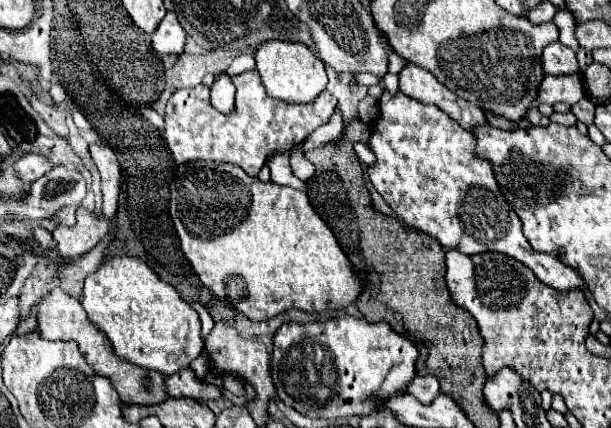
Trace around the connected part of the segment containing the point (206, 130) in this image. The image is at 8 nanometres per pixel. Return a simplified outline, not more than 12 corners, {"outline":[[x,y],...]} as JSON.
{"outline":[[256,70],[234,76],[222,114],[204,84],[174,92],[164,136],[178,164],[232,162],[256,177],[332,118],[270,98]]}

